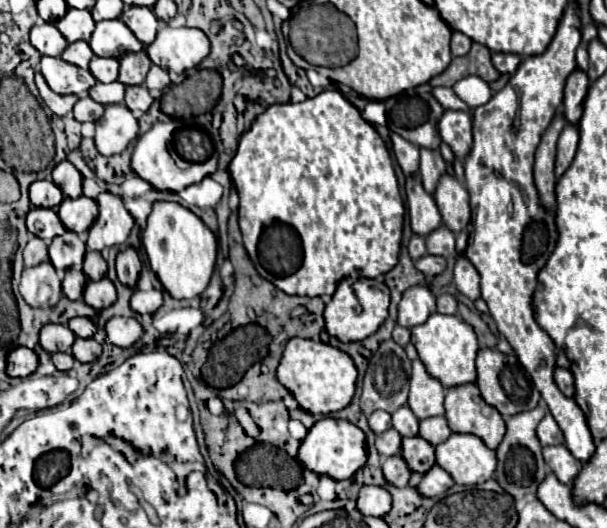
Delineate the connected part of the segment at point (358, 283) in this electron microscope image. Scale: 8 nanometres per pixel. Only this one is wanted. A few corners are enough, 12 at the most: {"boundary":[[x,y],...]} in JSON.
{"boundary":[[343,278],[325,306],[325,328],[359,342],[387,318],[389,288]]}

